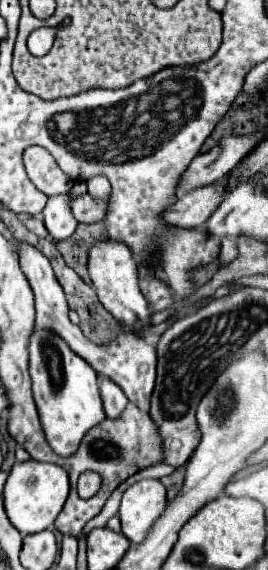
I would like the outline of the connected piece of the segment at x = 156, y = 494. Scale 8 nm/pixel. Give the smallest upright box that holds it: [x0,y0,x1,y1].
[119,478,167,544]

